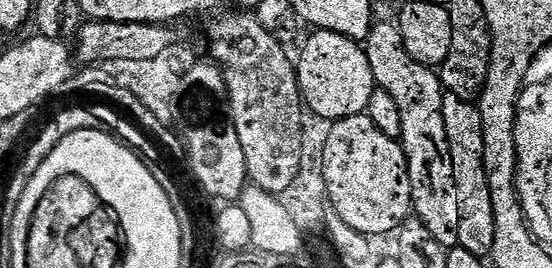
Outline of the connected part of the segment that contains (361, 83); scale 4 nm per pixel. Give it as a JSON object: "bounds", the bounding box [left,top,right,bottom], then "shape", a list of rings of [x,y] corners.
{"bounds":[294,30,378,120],"shape":[[[329,30],[312,32],[300,50],[300,59],[297,57],[294,65],[300,97],[305,107],[320,118],[339,120],[365,113],[370,96],[378,89],[364,46]]]}

